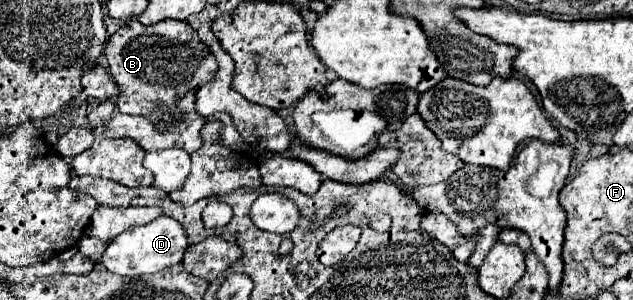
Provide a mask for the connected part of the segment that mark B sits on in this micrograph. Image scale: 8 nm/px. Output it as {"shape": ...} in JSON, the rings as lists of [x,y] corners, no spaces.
{"shape":[[[130,18],[108,38],[104,56],[110,74],[122,88],[122,94],[116,100],[118,110],[146,118],[150,118],[156,108],[172,112],[186,92],[196,92],[202,84],[214,80],[214,72],[218,70],[218,62],[210,48],[206,48],[188,22],[180,20],[144,26],[136,18]]]}

